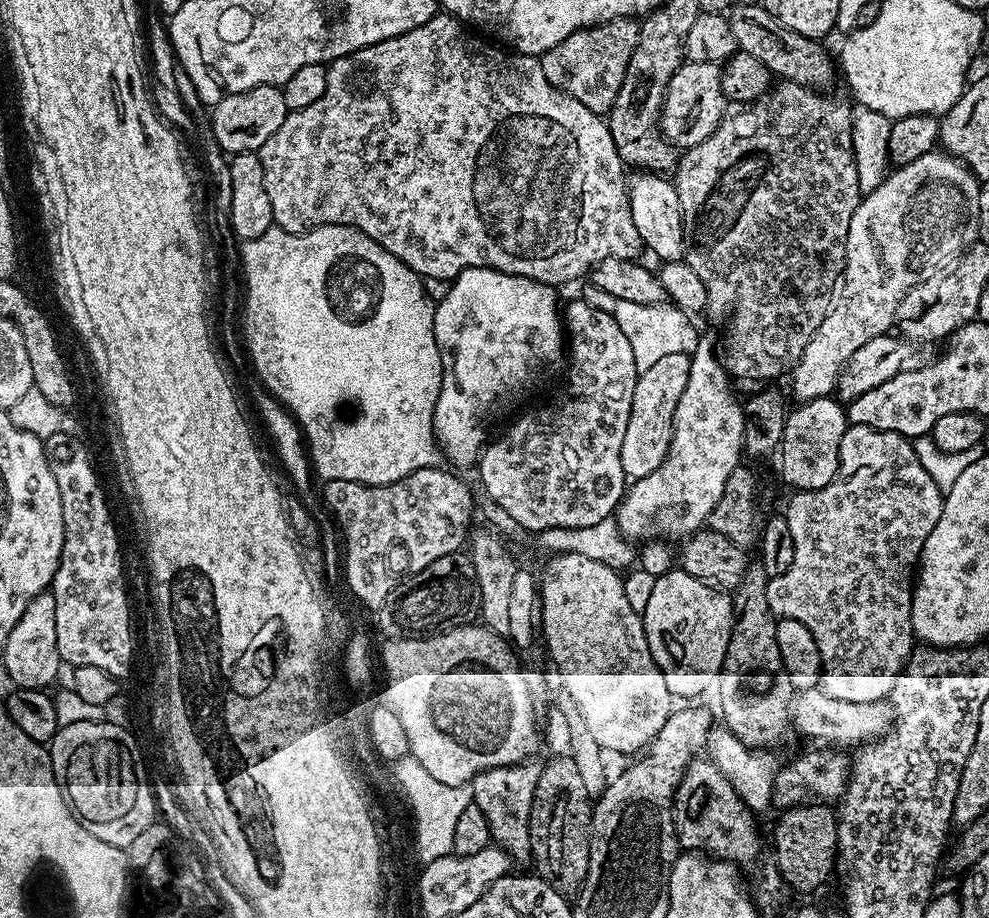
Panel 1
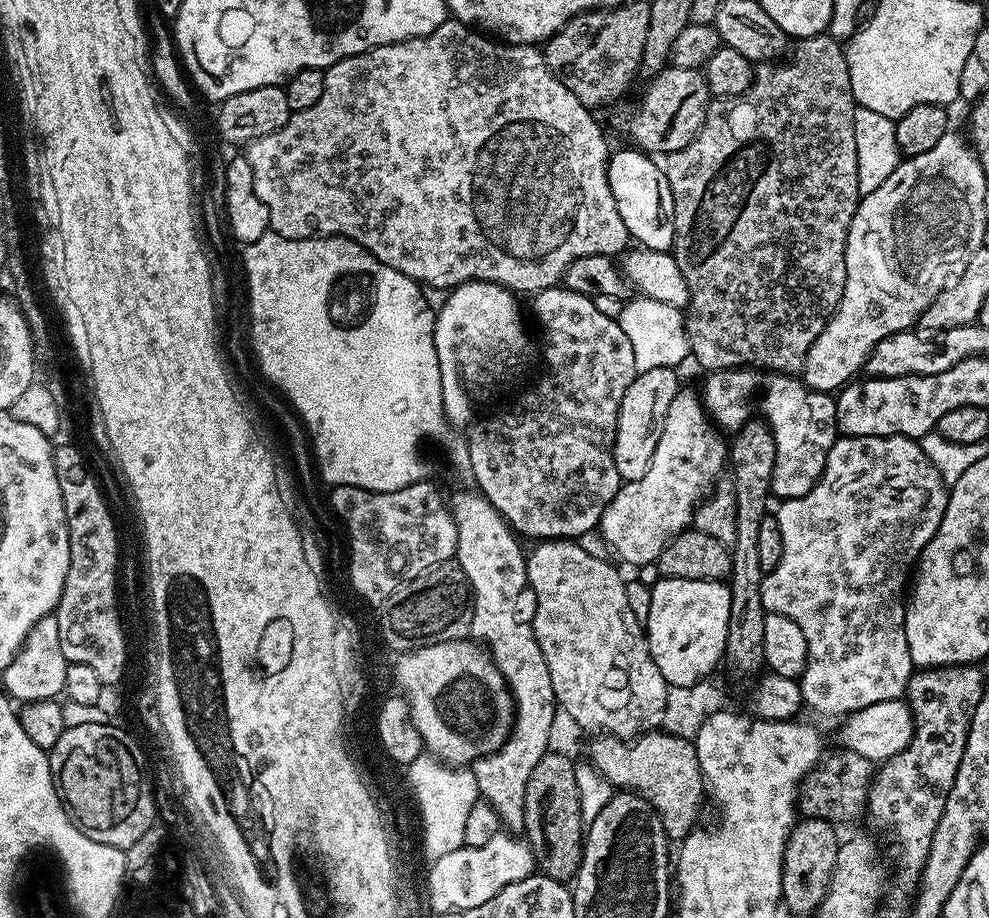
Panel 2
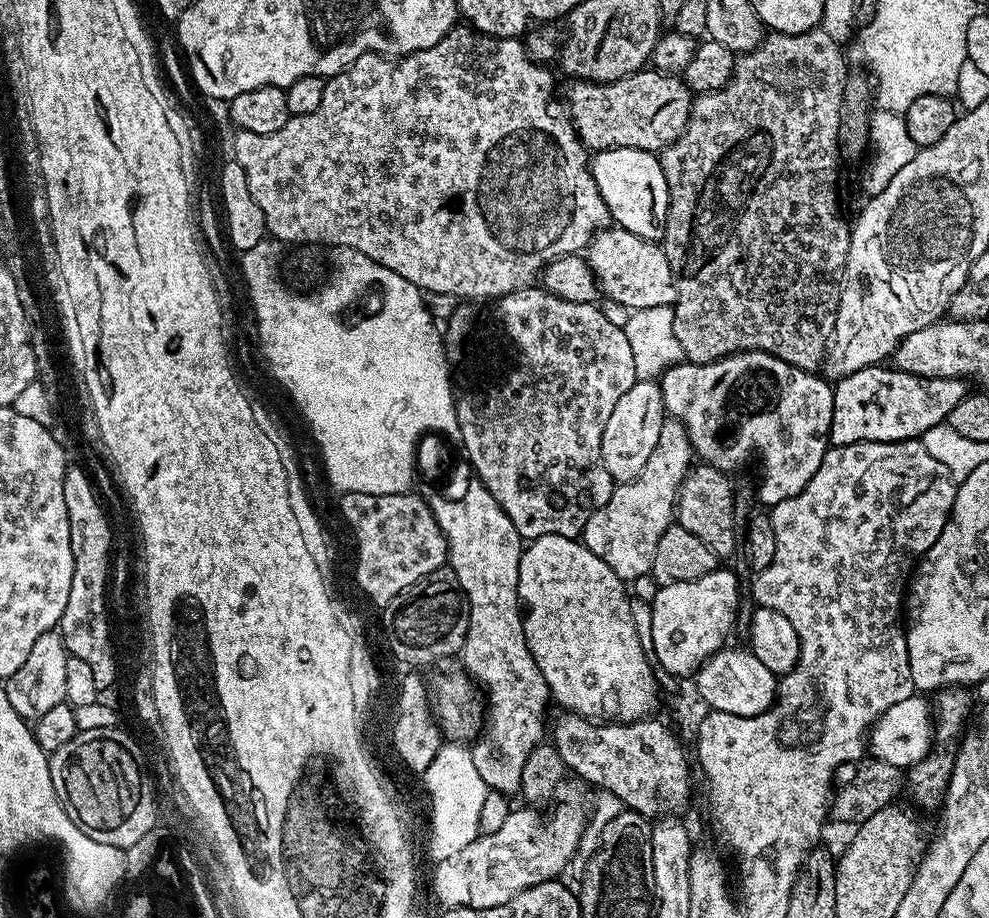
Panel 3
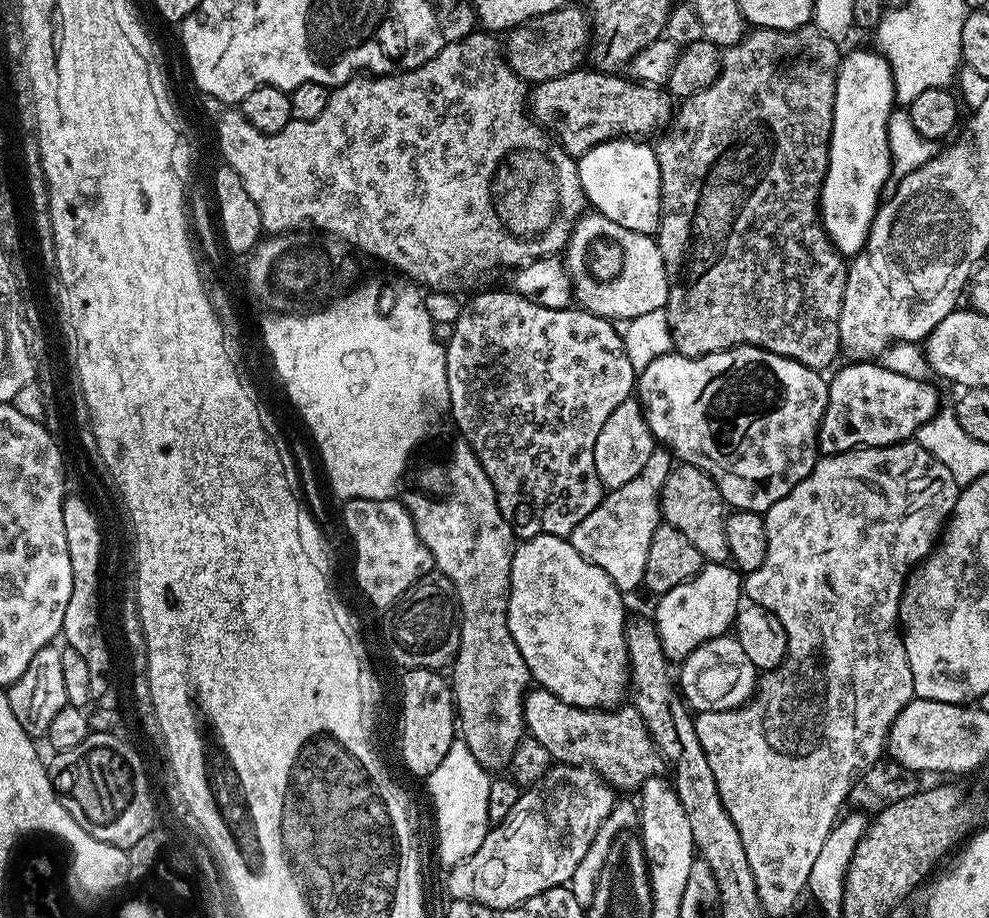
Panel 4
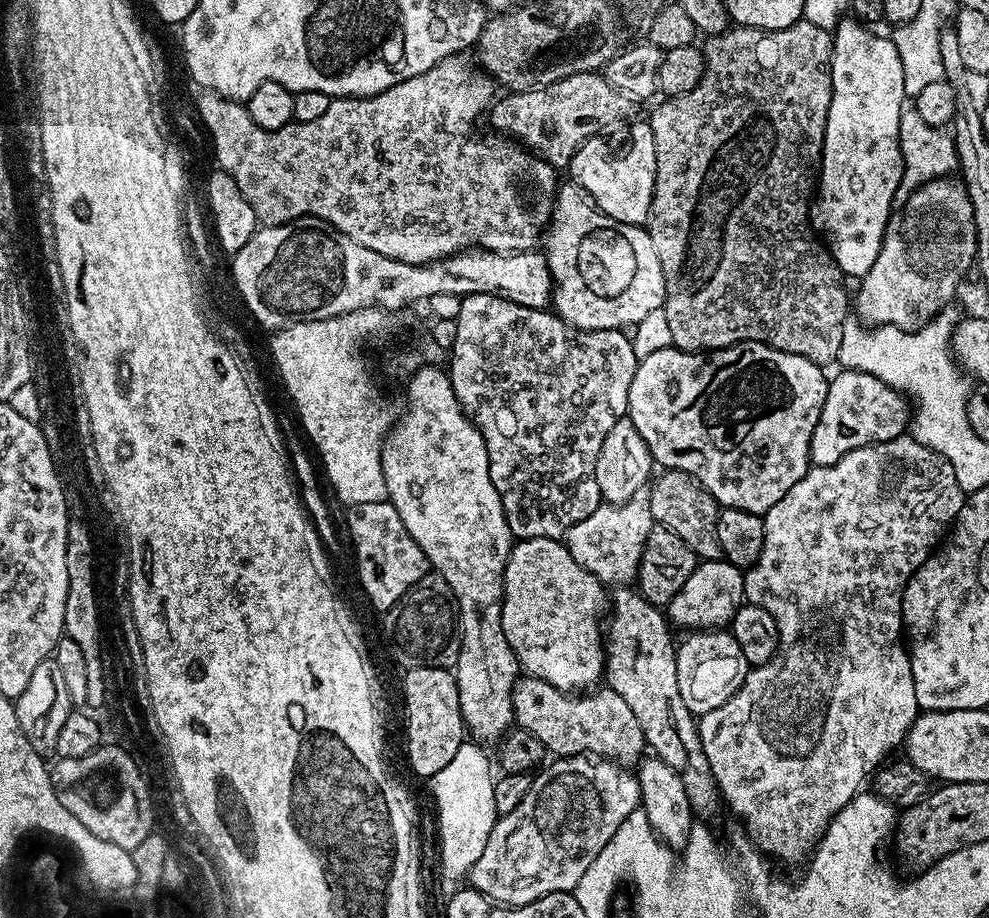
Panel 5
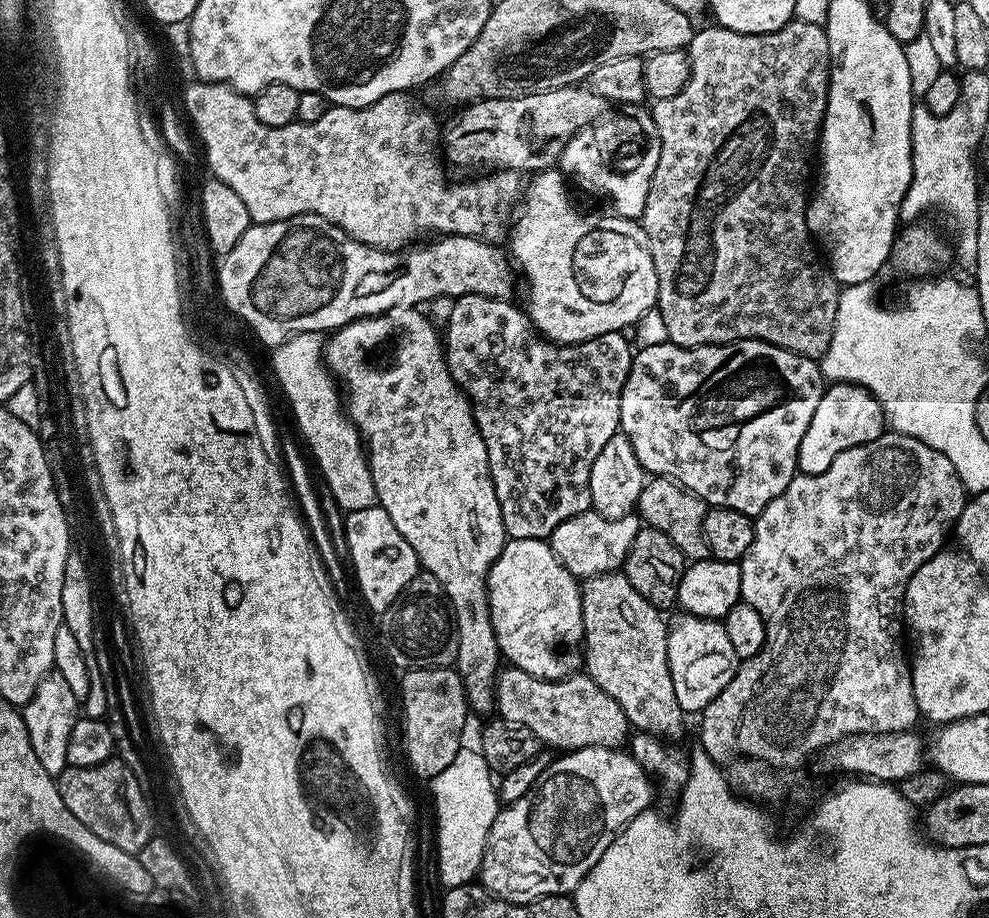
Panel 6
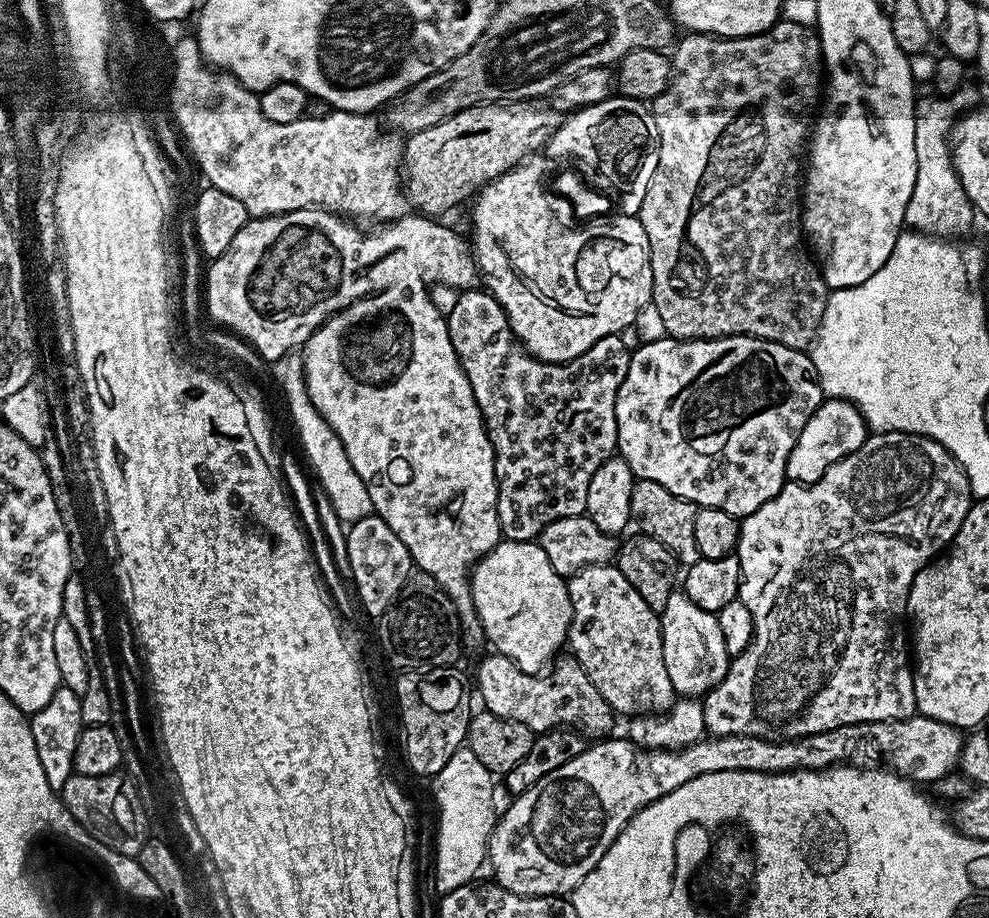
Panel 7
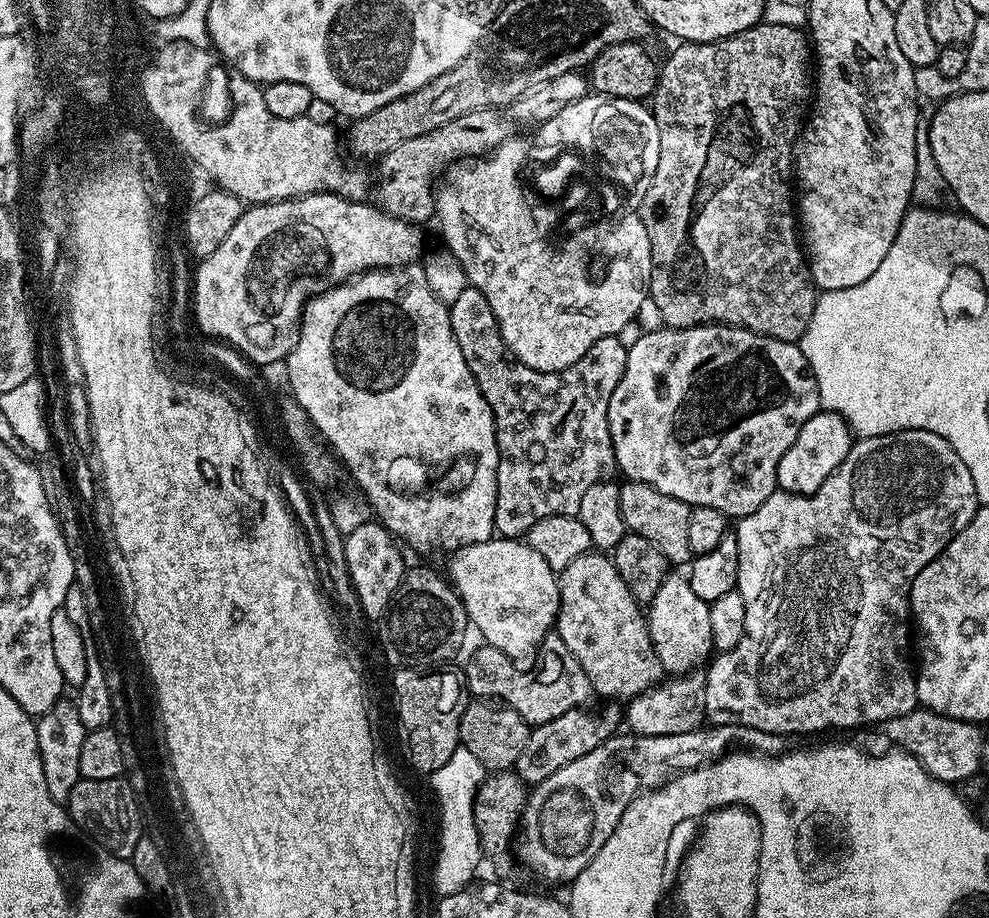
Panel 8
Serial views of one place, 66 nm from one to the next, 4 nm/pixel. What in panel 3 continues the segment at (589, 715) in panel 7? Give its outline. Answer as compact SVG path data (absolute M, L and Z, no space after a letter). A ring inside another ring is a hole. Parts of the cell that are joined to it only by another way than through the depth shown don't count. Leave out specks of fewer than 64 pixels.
M564 712L553 728L551 725L550 740L558 754L562 754L569 773L577 772L586 783L597 784L597 789L616 795L629 809L639 809L639 804L652 804L655 800L668 808L684 808L692 792L688 785L688 760L680 749L681 741L675 735L672 737L663 722L656 719L614 724L593 722L586 716Z

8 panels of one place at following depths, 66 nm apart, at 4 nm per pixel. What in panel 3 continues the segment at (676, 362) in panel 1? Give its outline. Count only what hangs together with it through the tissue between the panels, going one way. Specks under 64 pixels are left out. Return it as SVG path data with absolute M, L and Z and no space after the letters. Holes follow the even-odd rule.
M637 380L622 398L618 398L606 422L606 430L602 432L602 462L616 484L625 484L642 474L642 466L646 466L646 458L650 458L654 446L658 446L658 434L662 434L664 427L666 413L659 383Z

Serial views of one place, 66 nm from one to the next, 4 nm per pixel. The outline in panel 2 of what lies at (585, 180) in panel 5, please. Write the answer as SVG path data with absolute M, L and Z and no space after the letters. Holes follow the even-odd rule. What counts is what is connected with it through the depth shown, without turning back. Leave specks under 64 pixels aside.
M639 150L632 152L613 151L608 157L608 185L610 194L614 194L614 202L618 206L618 214L622 214L622 222L626 222L629 237L637 245L650 249L651 252L671 252L674 242L674 194L670 194L670 182L664 177L663 167L656 164L651 155Z

